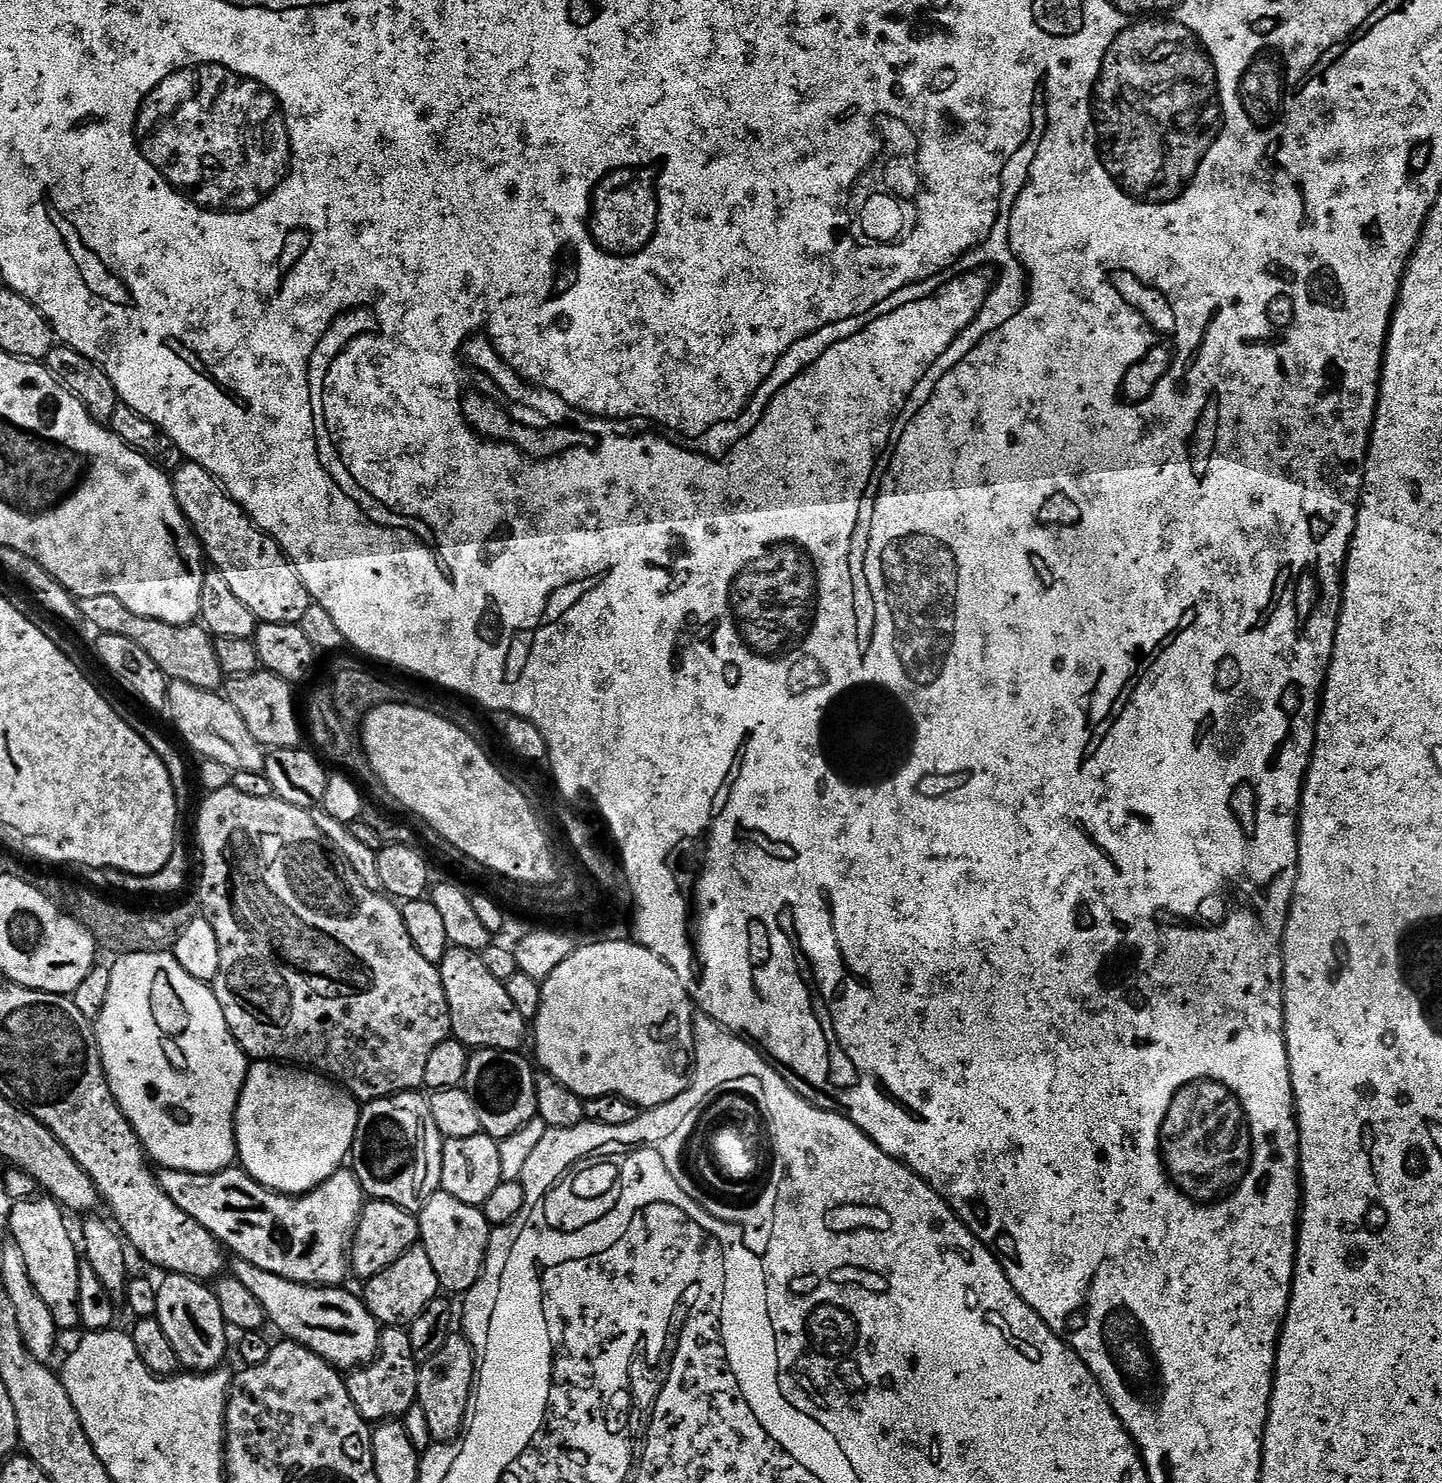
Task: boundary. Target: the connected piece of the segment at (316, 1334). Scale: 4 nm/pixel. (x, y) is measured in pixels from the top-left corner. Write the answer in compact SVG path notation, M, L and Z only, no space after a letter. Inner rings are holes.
M244 1266L238 1272L238 1279L244 1283L246 1290L254 1293L254 1298L262 1302L269 1321L277 1324L285 1332L289 1341L314 1350L326 1362L330 1362L337 1370L359 1370L376 1360L380 1351L382 1325L374 1318L374 1314L359 1295L347 1292L347 1287L318 1288L315 1284L299 1284L290 1282L278 1274L270 1274L261 1268Z

